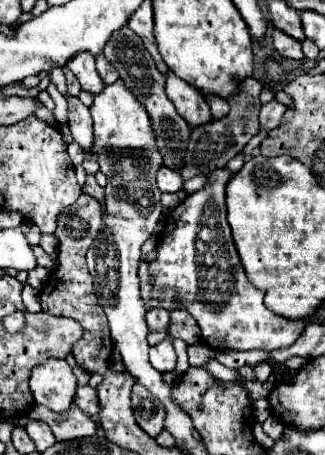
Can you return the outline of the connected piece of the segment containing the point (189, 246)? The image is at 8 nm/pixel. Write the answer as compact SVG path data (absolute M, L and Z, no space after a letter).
M217 168L215 172L207 174L207 184L197 190L195 194L187 196L165 220L165 230L157 242L157 256L149 262L149 276L153 284L151 292L151 308L165 308L173 310L179 302L199 324L203 340L215 350L275 350L281 346L291 346L303 332L305 322L287 320L283 316L275 316L265 304L265 292L255 288L241 266L239 254L235 250L231 228L227 222L227 208L225 208L225 186L231 180L231 172L227 168Z

